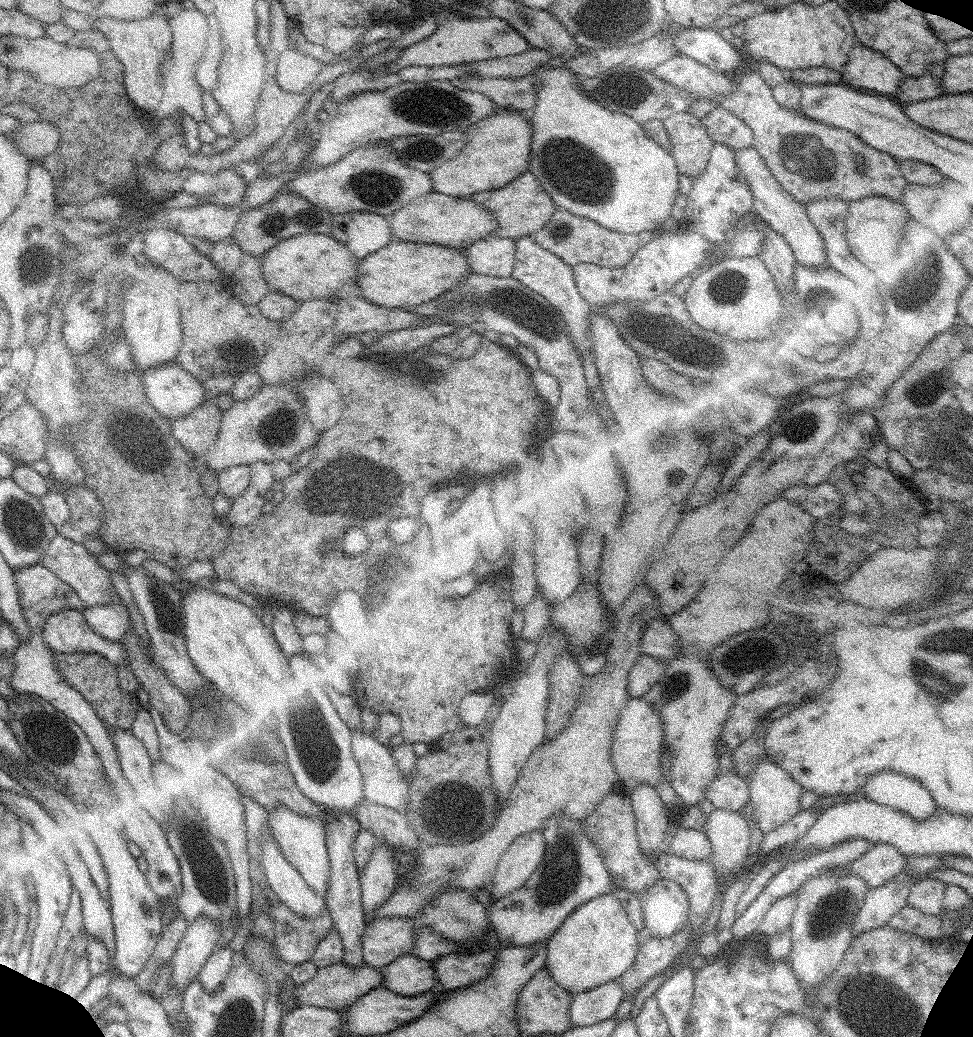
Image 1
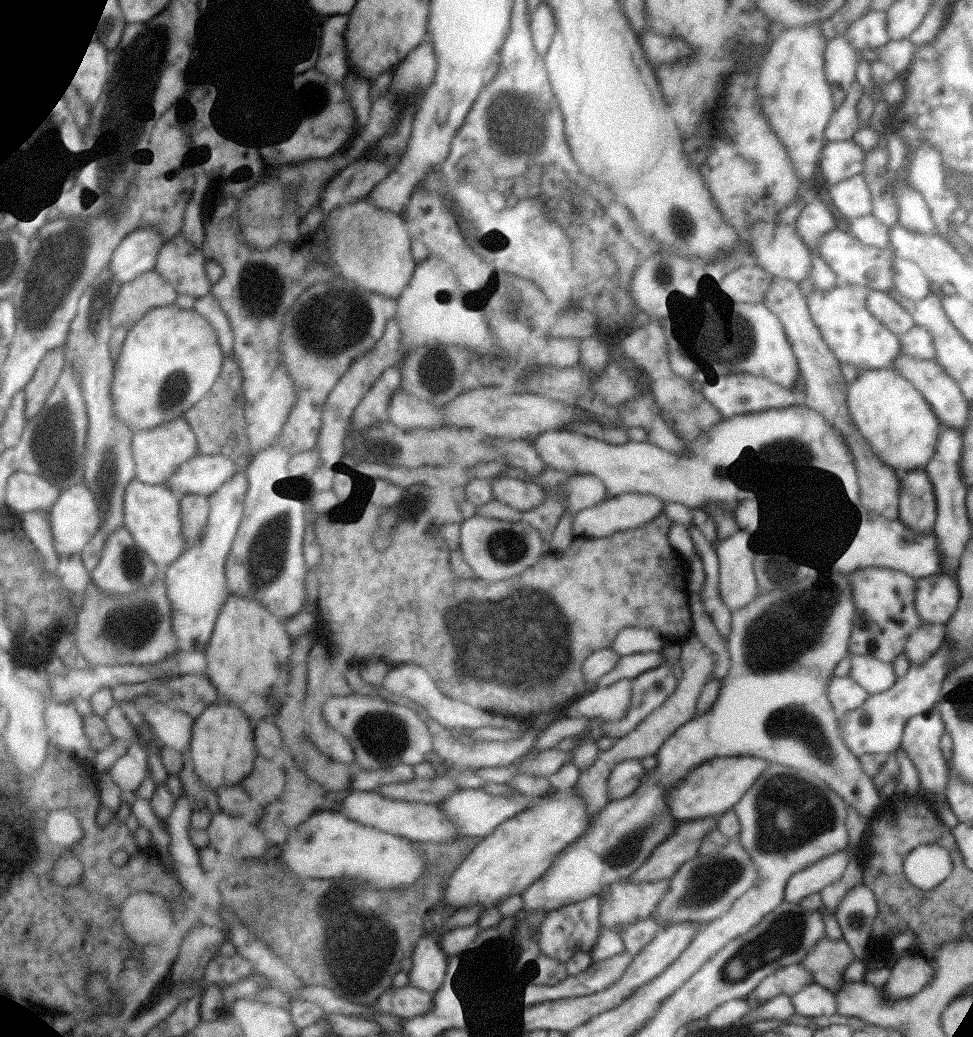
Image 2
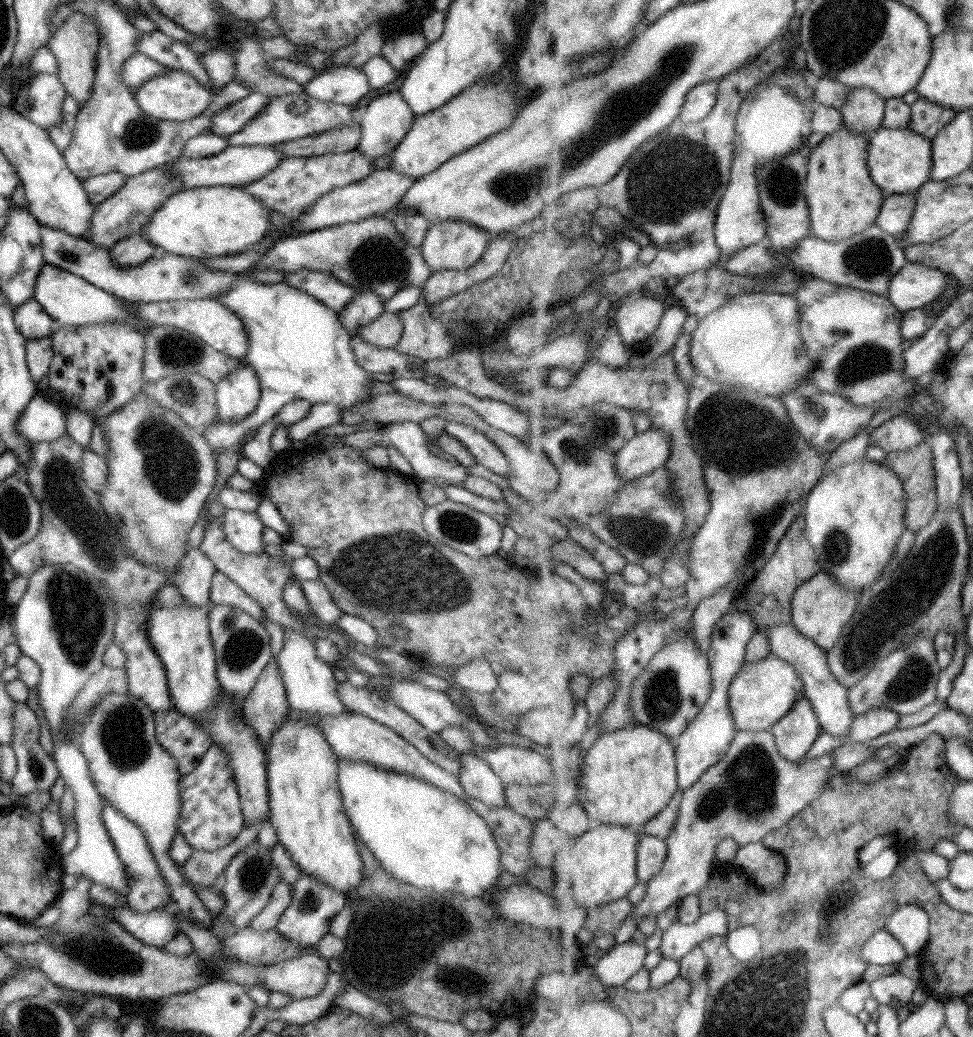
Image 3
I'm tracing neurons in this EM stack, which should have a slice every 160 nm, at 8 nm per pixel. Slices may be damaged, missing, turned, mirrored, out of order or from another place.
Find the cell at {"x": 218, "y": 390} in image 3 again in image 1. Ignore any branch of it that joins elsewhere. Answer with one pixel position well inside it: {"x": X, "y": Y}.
{"x": 384, "y": 784}

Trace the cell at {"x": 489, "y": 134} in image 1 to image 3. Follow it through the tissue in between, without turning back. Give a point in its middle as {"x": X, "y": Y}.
{"x": 764, "y": 693}

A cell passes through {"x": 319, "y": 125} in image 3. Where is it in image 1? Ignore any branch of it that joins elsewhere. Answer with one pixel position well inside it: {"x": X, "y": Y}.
{"x": 775, "y": 801}

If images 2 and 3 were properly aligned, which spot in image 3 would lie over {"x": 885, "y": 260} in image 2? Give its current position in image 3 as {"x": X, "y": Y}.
{"x": 305, "y": 106}

